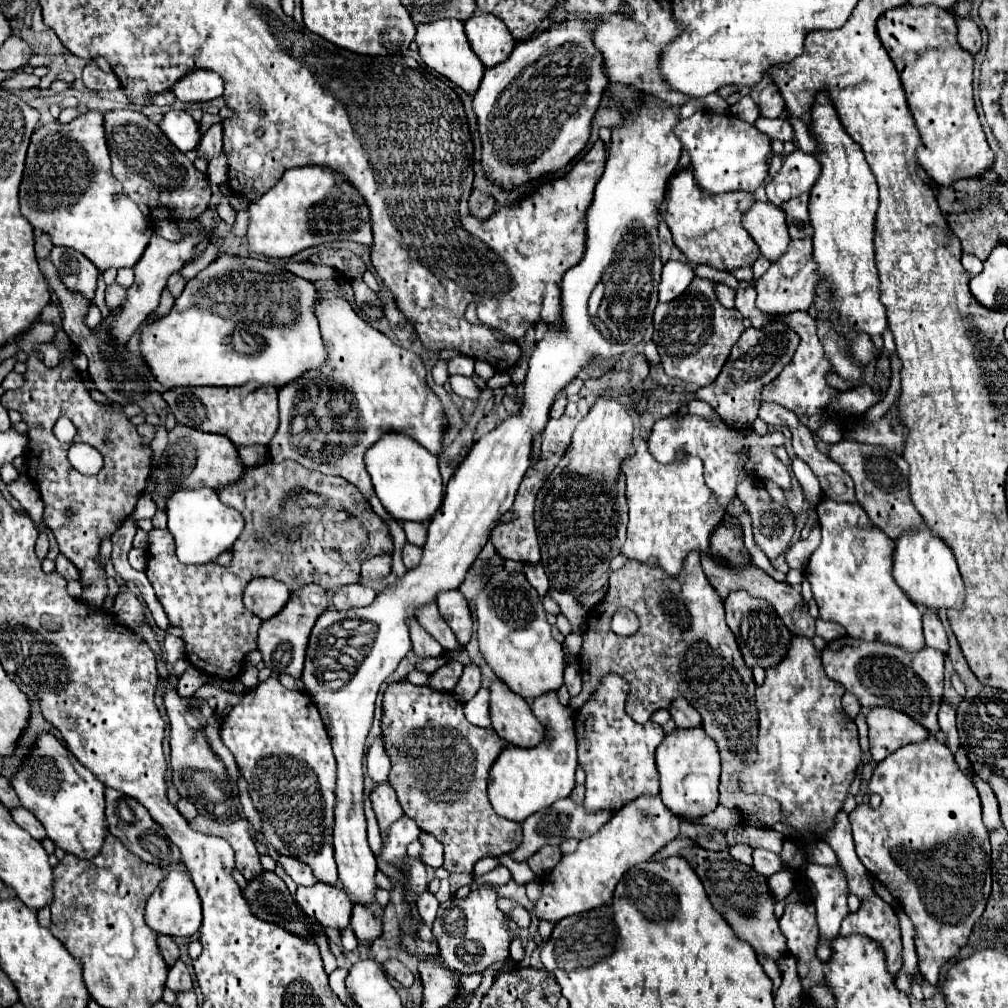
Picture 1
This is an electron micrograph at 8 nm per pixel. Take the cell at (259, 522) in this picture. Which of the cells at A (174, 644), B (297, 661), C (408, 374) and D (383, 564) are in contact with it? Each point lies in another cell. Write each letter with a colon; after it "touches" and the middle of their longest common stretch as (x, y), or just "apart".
A: touches (184, 646)
B: touches (310, 584)
C: touches (323, 474)
D: touches (370, 558)

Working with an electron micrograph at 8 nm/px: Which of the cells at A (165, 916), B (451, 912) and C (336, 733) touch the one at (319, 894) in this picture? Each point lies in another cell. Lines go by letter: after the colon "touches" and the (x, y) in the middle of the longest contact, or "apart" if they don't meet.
A: apart
B: apart
C: touches (348, 895)

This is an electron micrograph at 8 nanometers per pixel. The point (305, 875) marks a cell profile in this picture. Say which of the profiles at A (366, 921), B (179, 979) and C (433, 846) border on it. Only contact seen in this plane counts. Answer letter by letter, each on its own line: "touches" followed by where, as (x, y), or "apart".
A: apart
B: apart
C: apart

